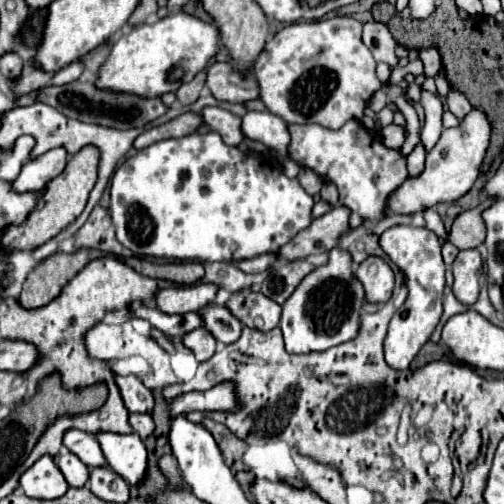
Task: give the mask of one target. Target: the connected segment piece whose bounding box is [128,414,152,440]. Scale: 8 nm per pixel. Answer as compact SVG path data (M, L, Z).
M130 414L130 418L128 418L130 426L134 428L134 432L138 432L138 436L140 436L142 440L152 432L152 426L148 426L148 428L146 428L146 424L144 424L144 422L146 422L146 418L148 418L146 414Z

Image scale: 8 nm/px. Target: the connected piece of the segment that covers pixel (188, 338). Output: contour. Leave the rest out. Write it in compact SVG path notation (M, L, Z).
M202 326L192 330L192 332L188 332L188 334L184 334L182 336L182 344L196 354L198 362L204 362L204 360L212 358L214 350L216 350L214 336L206 328L202 328Z

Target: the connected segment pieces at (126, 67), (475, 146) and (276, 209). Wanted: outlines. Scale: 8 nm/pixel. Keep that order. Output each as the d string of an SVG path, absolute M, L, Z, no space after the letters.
M176 12L174 16L166 16L154 24L138 24L128 36L124 34L110 50L106 60L96 72L96 88L108 90L114 94L136 94L140 98L158 98L166 92L176 92L182 84L190 82L200 70L204 70L210 58L218 52L218 30L212 24L206 24L186 12Z
M472 108L456 128L442 130L440 140L426 154L424 172L404 182L404 186L400 186L396 194L392 194L392 198L388 200L388 214L398 214L398 212L416 214L438 202L454 202L460 196L464 196L480 174L480 166L484 162L490 144L490 134L492 134L492 122L488 120L486 112L480 108Z
M194 132L182 138L160 140L136 152L114 172L110 196L108 210L116 228L116 238L130 248L134 256L200 262L238 262L242 258L276 252L312 222L310 210L314 206L312 196L306 194L298 180L284 176L276 158L252 156L234 146L226 146L216 132Z

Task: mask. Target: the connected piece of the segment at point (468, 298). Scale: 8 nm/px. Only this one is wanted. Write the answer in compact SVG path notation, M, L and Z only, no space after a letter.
M462 250L454 264L454 296L466 304L472 306L478 300L480 292L480 274L482 274L482 256L478 250Z

